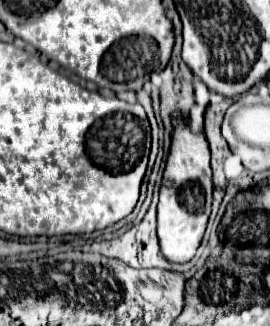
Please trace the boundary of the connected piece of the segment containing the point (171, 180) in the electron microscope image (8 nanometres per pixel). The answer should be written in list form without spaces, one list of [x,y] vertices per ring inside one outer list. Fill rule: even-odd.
[[[175,114],[175,132],[173,132],[171,150],[163,172],[163,184],[159,190],[159,204],[157,204],[159,246],[169,262],[187,264],[195,256],[211,214],[211,200],[213,200],[211,192],[213,192],[213,184],[211,184],[211,166],[209,166],[209,144],[203,134],[193,134],[187,122],[179,114]]]

